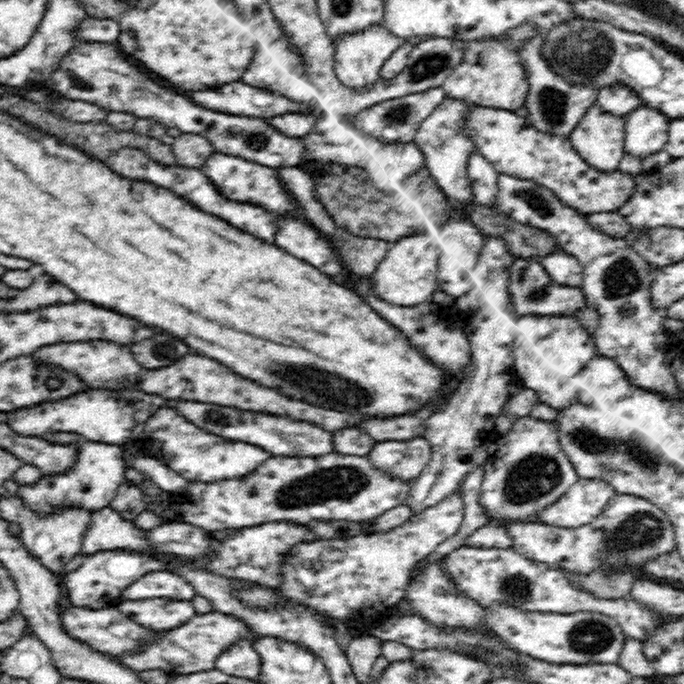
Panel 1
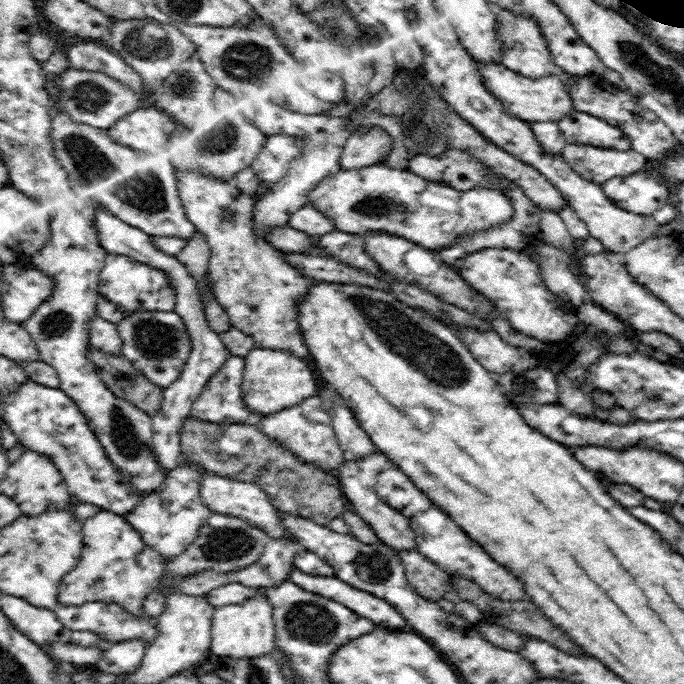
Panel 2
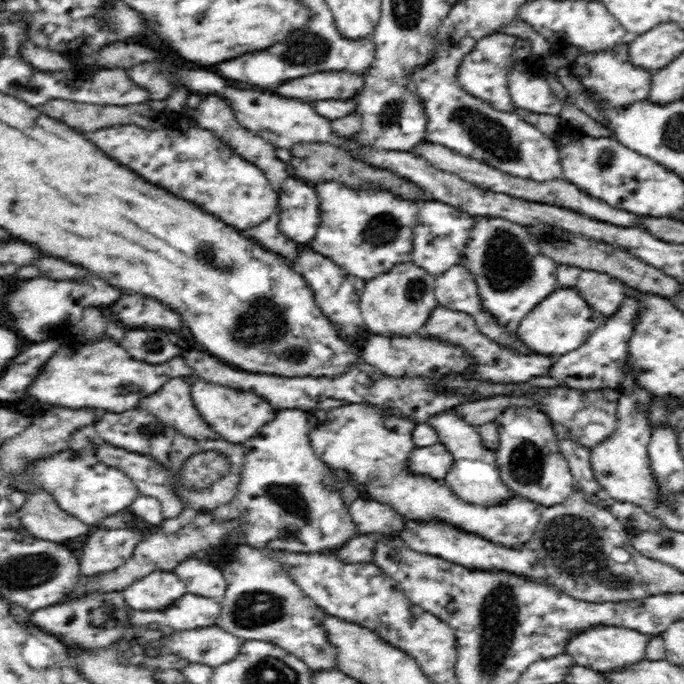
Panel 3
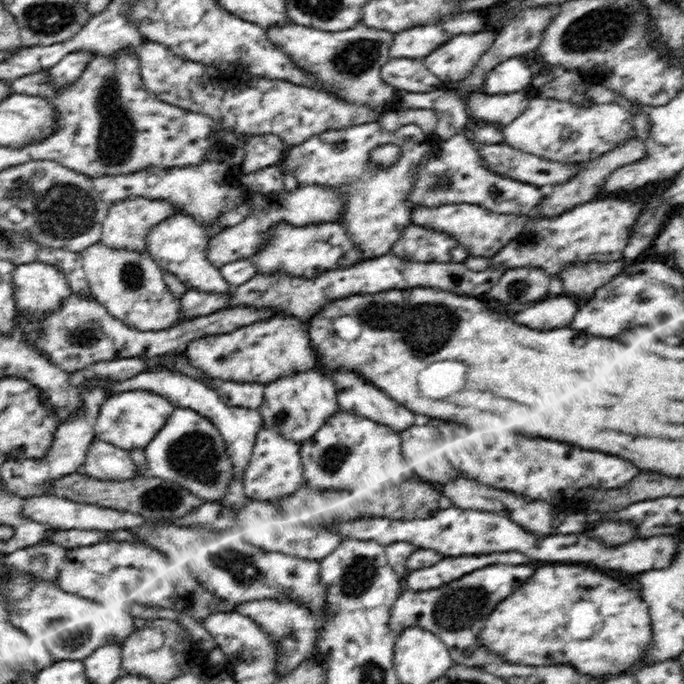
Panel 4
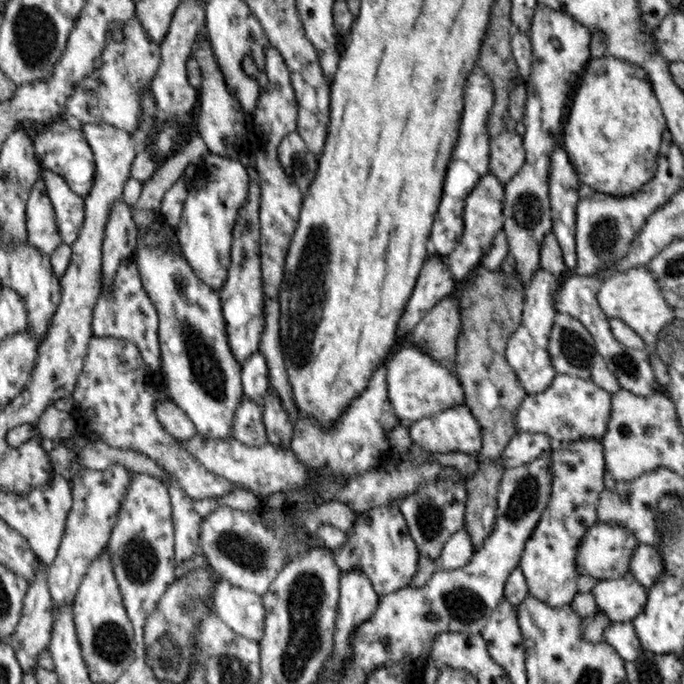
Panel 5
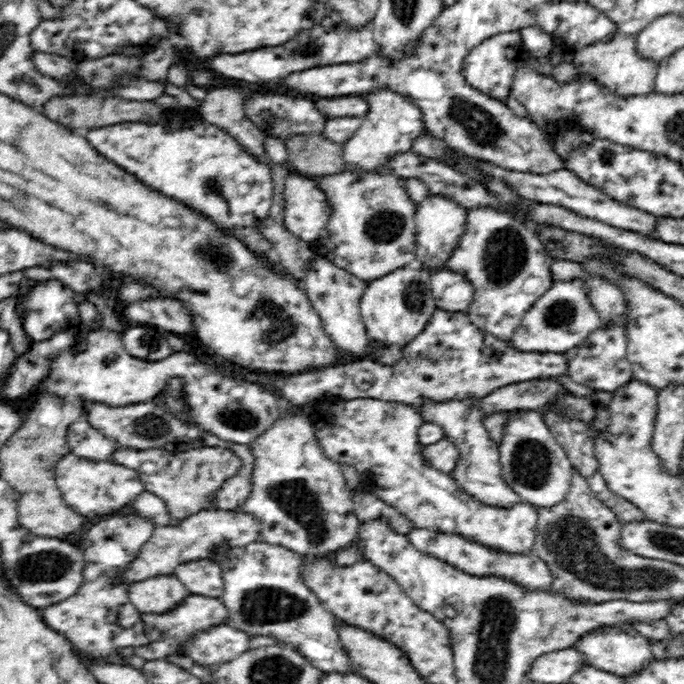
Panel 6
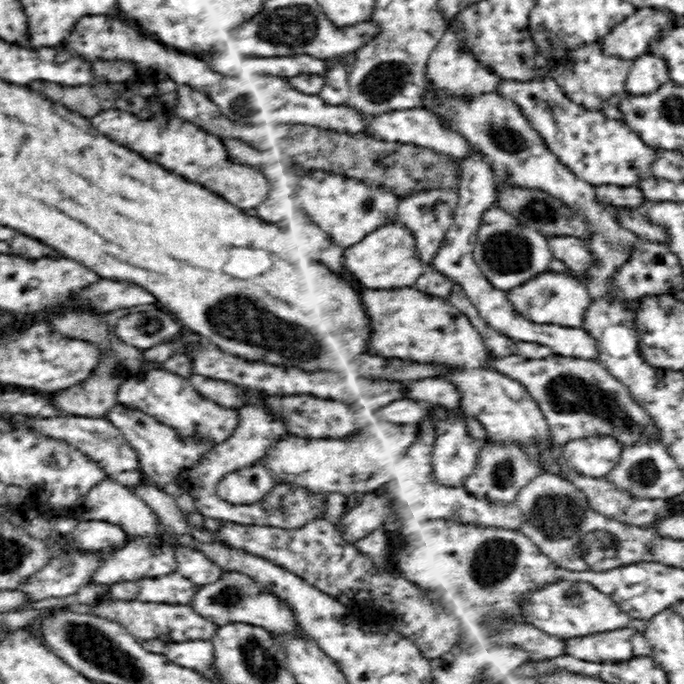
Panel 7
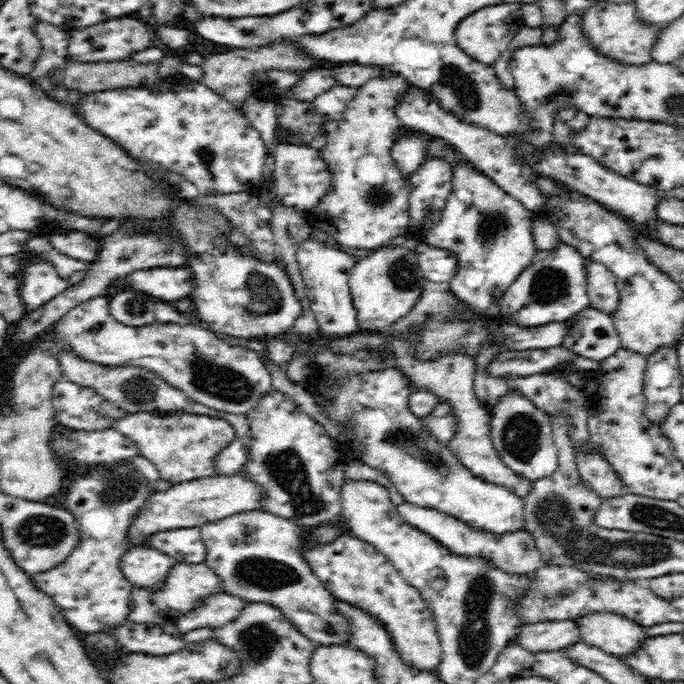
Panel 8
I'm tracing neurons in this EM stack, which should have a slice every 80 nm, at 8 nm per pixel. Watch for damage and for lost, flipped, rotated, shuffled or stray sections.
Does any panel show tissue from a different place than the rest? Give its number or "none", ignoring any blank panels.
none

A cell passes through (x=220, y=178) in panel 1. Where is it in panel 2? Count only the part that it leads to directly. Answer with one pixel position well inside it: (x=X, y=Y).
(x=357, y=478)

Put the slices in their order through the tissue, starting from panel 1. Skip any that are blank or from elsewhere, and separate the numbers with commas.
1, 5, 2, 7, 4, 3, 6, 8

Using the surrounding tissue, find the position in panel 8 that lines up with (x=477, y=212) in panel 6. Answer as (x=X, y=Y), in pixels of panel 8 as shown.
(x=468, y=185)

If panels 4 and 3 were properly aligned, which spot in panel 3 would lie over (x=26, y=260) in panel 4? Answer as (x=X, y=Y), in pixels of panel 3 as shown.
(x=621, y=507)

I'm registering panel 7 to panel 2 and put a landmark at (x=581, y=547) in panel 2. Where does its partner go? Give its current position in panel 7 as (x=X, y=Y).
(x=51, y=186)

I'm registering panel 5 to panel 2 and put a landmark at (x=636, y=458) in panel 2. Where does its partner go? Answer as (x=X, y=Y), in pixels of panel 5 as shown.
(x=308, y=31)

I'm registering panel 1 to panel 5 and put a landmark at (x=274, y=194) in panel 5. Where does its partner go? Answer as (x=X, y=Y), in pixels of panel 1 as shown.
(x=186, y=379)

